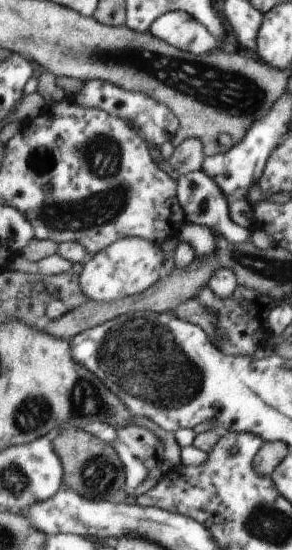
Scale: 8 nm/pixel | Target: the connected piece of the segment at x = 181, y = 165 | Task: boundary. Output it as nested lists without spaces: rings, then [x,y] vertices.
[[[188,139],[174,148],[168,161],[179,175],[187,175],[202,170],[206,157],[204,143],[200,139]]]

